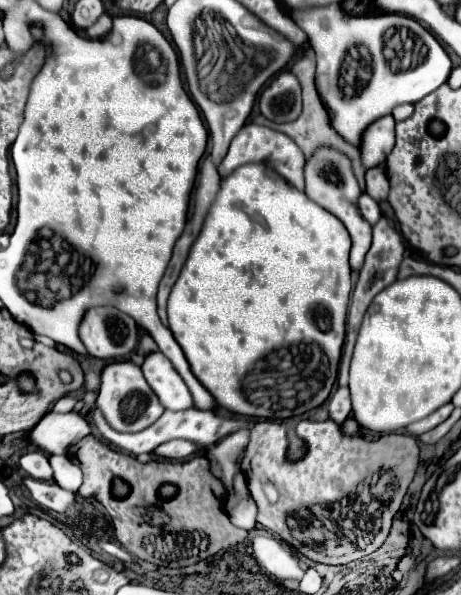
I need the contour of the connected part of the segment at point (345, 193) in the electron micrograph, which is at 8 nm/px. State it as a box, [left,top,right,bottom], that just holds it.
[305,148,371,272]

